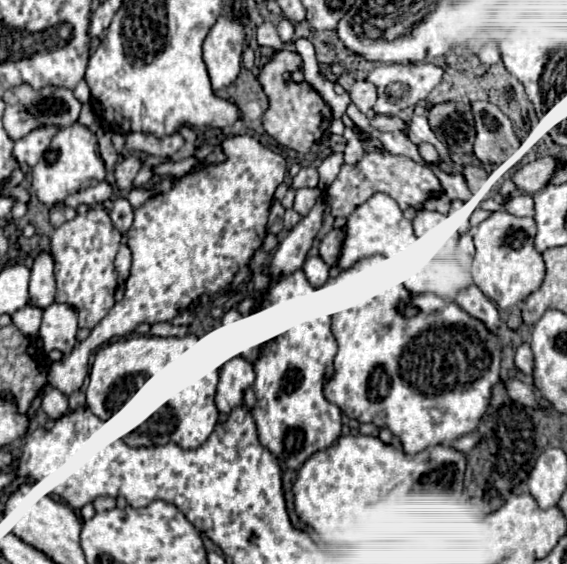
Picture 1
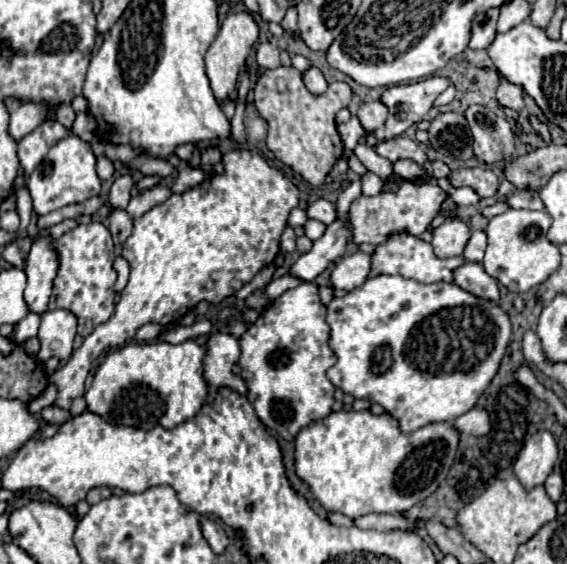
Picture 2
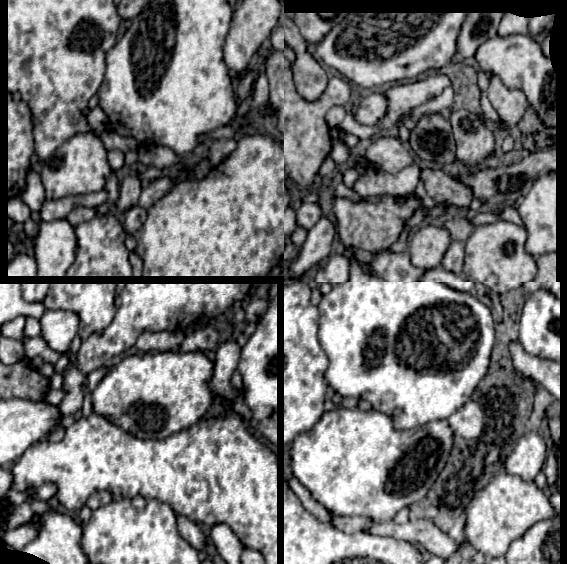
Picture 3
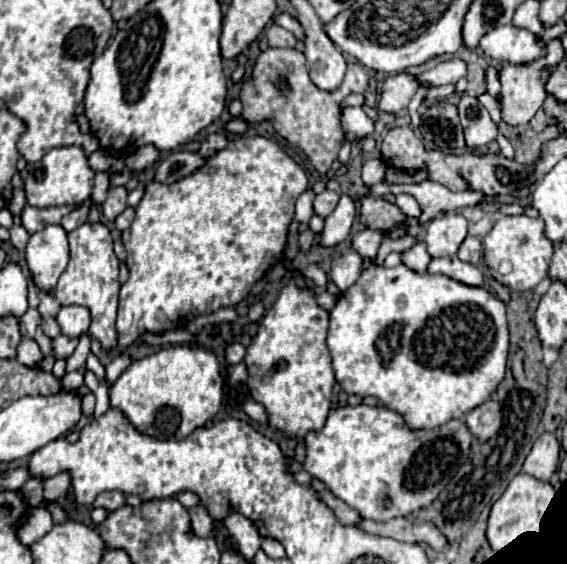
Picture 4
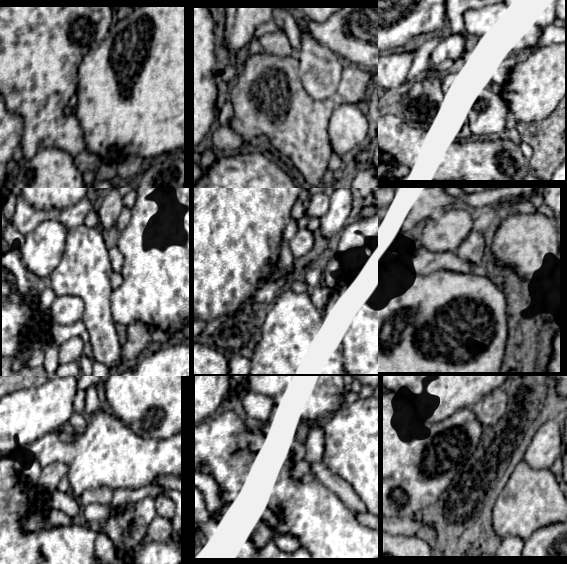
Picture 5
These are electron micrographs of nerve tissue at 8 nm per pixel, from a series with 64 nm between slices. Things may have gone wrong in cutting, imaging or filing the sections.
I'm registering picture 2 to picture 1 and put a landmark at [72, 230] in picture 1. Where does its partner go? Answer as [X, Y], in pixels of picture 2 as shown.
[68, 241]

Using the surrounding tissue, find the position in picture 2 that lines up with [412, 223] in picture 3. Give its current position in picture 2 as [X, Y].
[434, 217]

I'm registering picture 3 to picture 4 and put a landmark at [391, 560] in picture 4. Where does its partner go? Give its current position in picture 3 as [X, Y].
[381, 562]

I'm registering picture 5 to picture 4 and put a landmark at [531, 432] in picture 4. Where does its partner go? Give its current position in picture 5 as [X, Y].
[533, 422]

